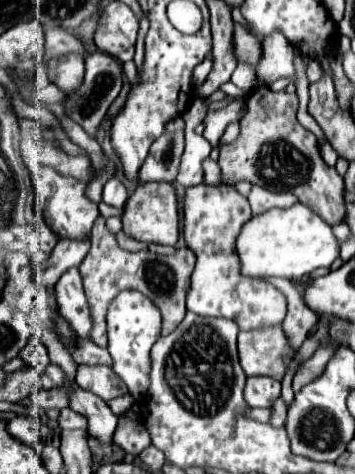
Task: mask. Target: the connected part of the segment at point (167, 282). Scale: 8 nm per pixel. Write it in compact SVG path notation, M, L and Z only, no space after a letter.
M98 216L98 222L94 222L94 228L92 228L92 248L80 264L82 284L90 304L90 318L92 318L90 338L98 346L106 346L106 310L112 298L122 290L138 290L146 294L150 300L154 300L156 306L162 310L162 318L164 318L162 336L170 334L184 320L186 292L188 292L194 264L196 264L194 252L190 252L188 248L178 248L176 254L172 256L152 254L148 250L124 252L116 244L116 238L106 230L104 218Z

